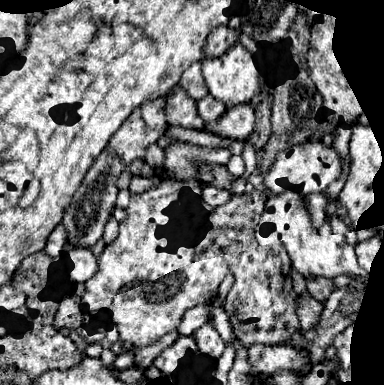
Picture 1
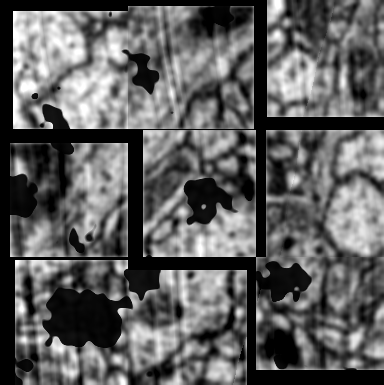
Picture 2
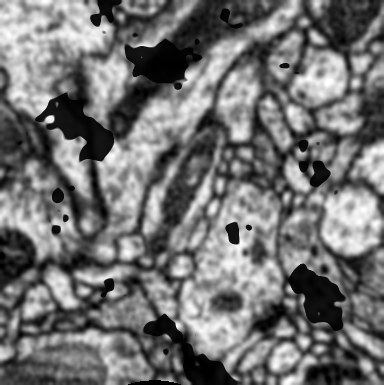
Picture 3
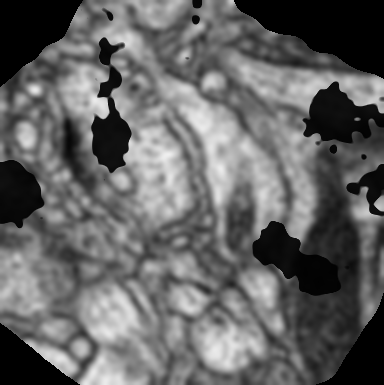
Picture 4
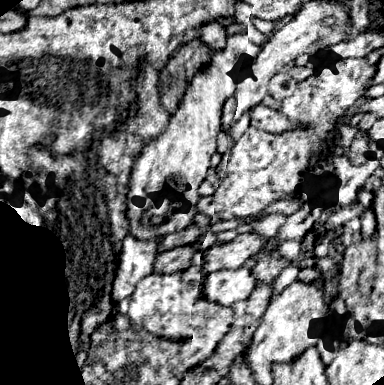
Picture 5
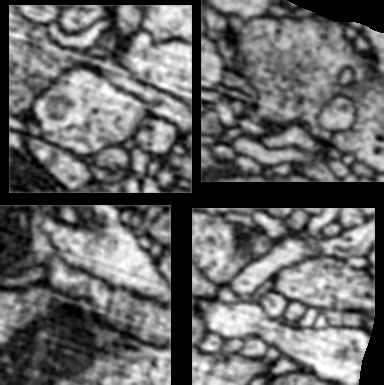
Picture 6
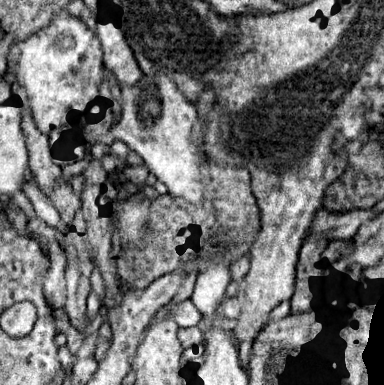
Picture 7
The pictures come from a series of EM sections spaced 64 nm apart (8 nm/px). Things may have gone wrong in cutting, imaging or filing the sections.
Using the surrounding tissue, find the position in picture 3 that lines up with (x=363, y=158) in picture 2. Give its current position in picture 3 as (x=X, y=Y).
(x=370, y=169)

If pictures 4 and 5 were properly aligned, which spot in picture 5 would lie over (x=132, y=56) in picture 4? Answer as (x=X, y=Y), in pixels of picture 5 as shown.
(x=294, y=51)

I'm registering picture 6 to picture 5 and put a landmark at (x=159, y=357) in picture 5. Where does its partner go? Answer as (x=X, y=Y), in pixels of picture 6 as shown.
(x=47, y=71)

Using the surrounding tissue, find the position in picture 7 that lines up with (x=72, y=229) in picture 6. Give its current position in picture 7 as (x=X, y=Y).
(x=165, y=113)

